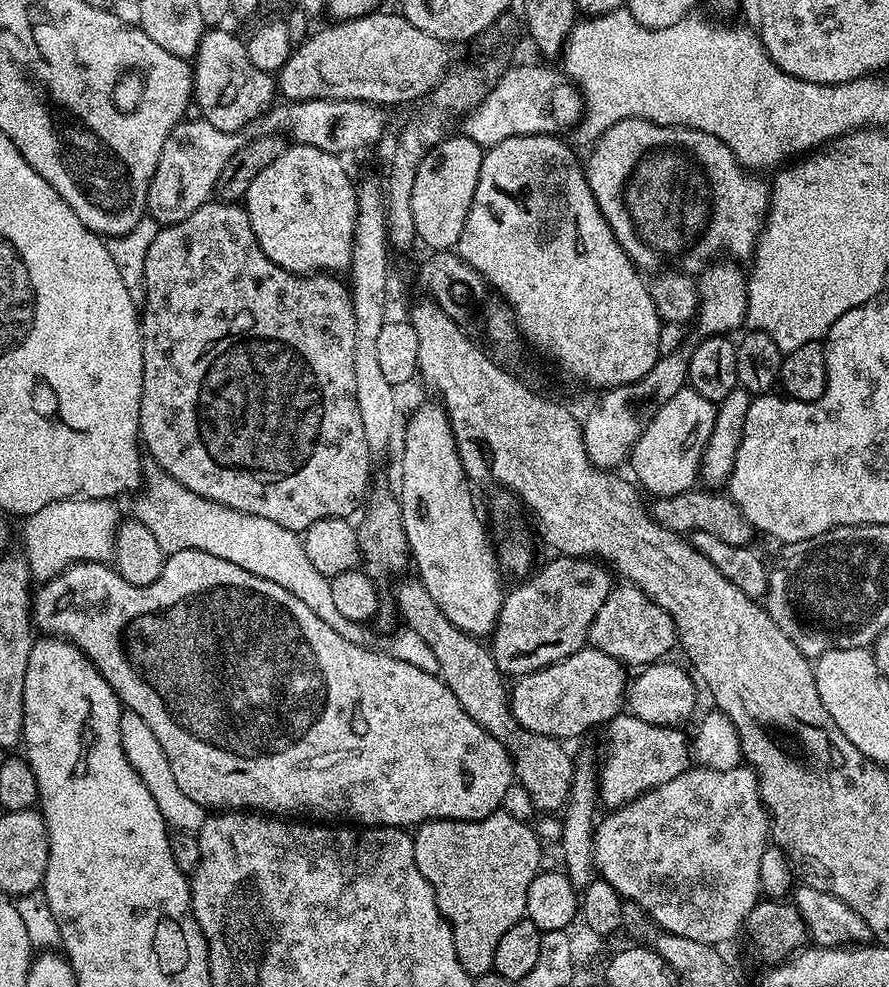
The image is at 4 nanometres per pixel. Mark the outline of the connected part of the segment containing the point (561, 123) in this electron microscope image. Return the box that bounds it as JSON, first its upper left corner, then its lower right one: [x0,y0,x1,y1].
[462,63,584,150]

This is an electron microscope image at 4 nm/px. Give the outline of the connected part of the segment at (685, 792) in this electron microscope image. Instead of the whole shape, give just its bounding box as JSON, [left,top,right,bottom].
[592,766,770,946]

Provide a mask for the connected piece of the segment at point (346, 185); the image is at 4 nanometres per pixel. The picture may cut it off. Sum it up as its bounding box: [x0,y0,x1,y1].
[243,144,356,274]

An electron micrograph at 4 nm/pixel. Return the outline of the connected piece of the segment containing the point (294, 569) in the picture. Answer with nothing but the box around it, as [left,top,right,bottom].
[135,462,365,643]

